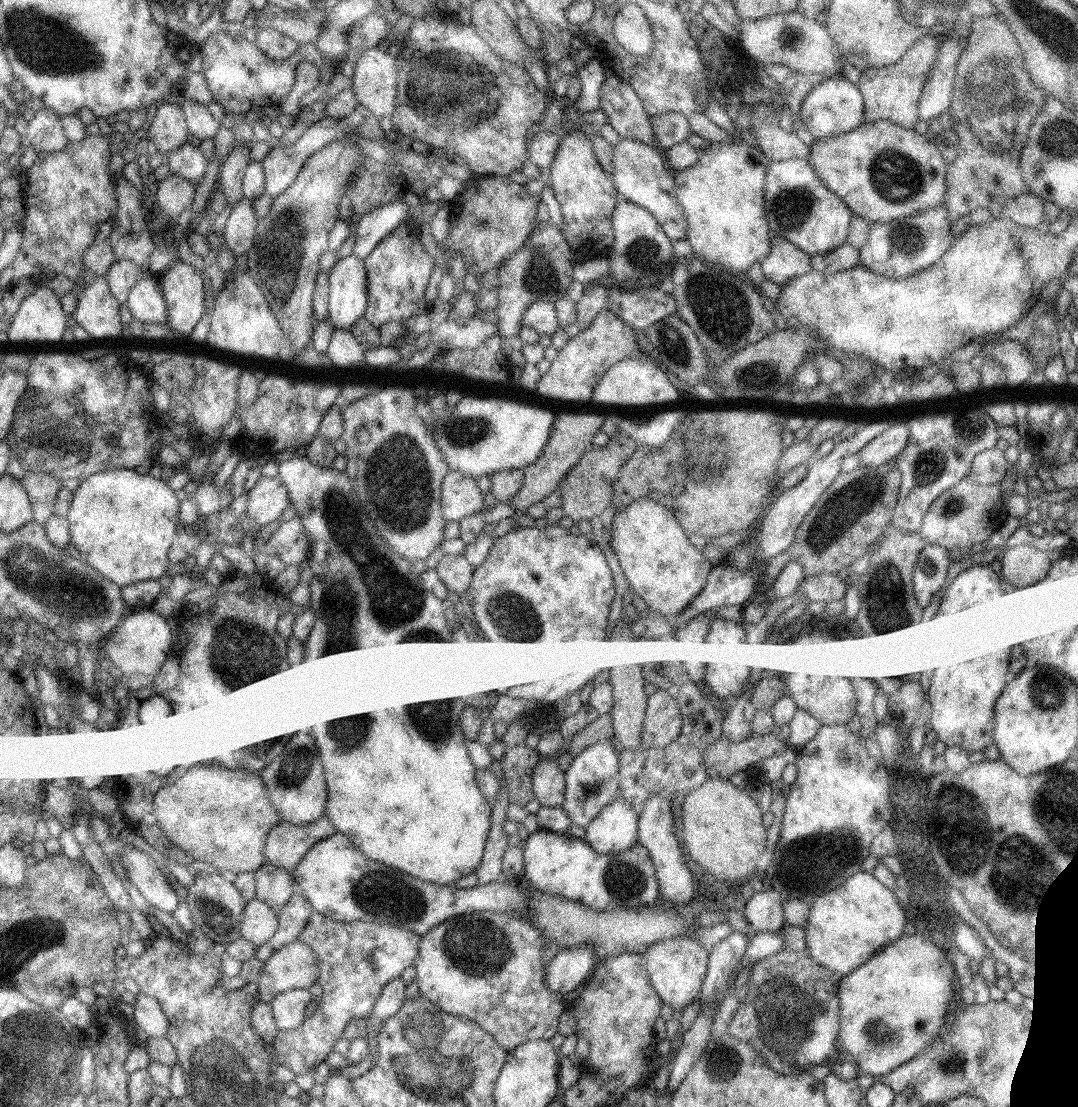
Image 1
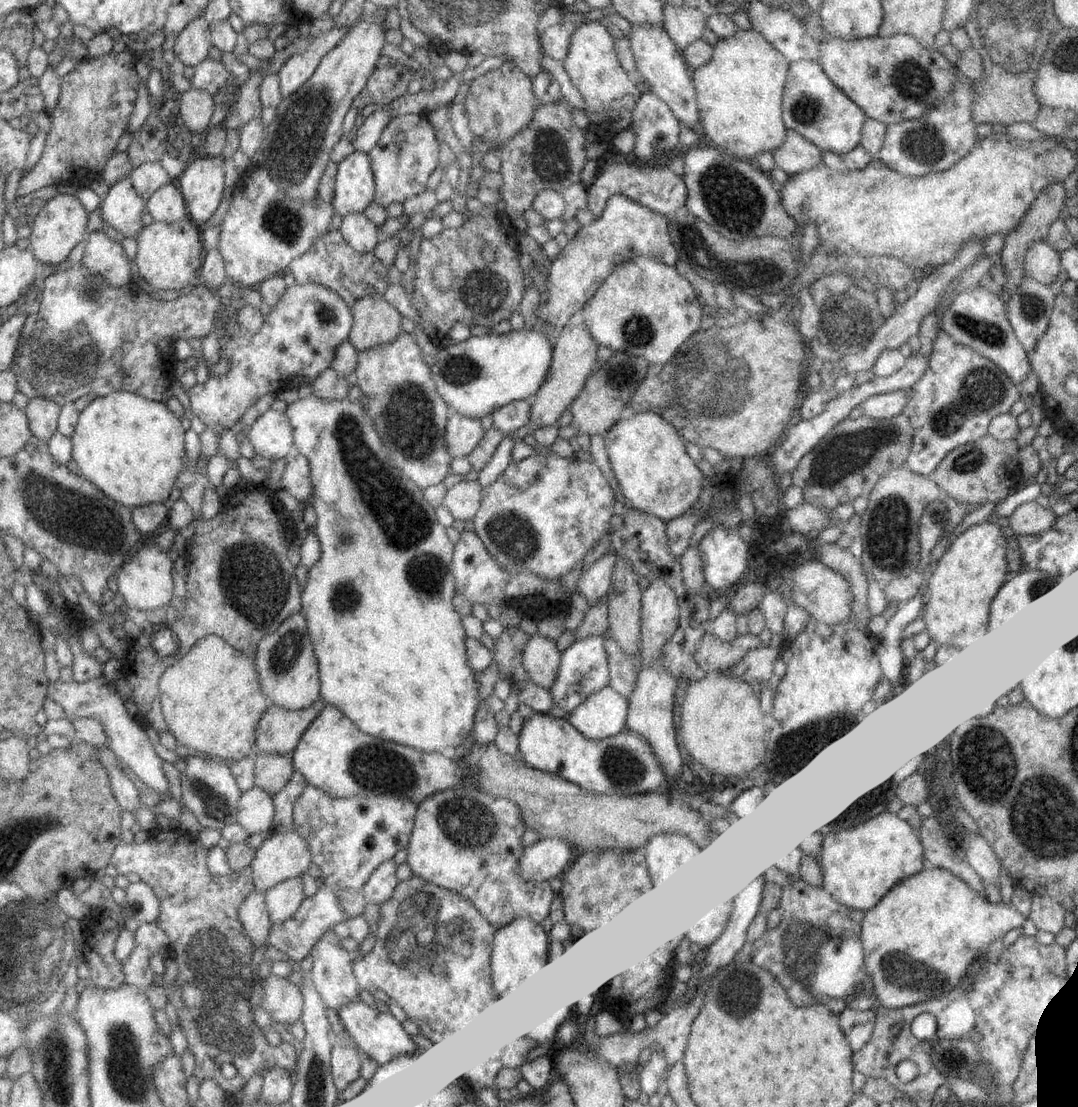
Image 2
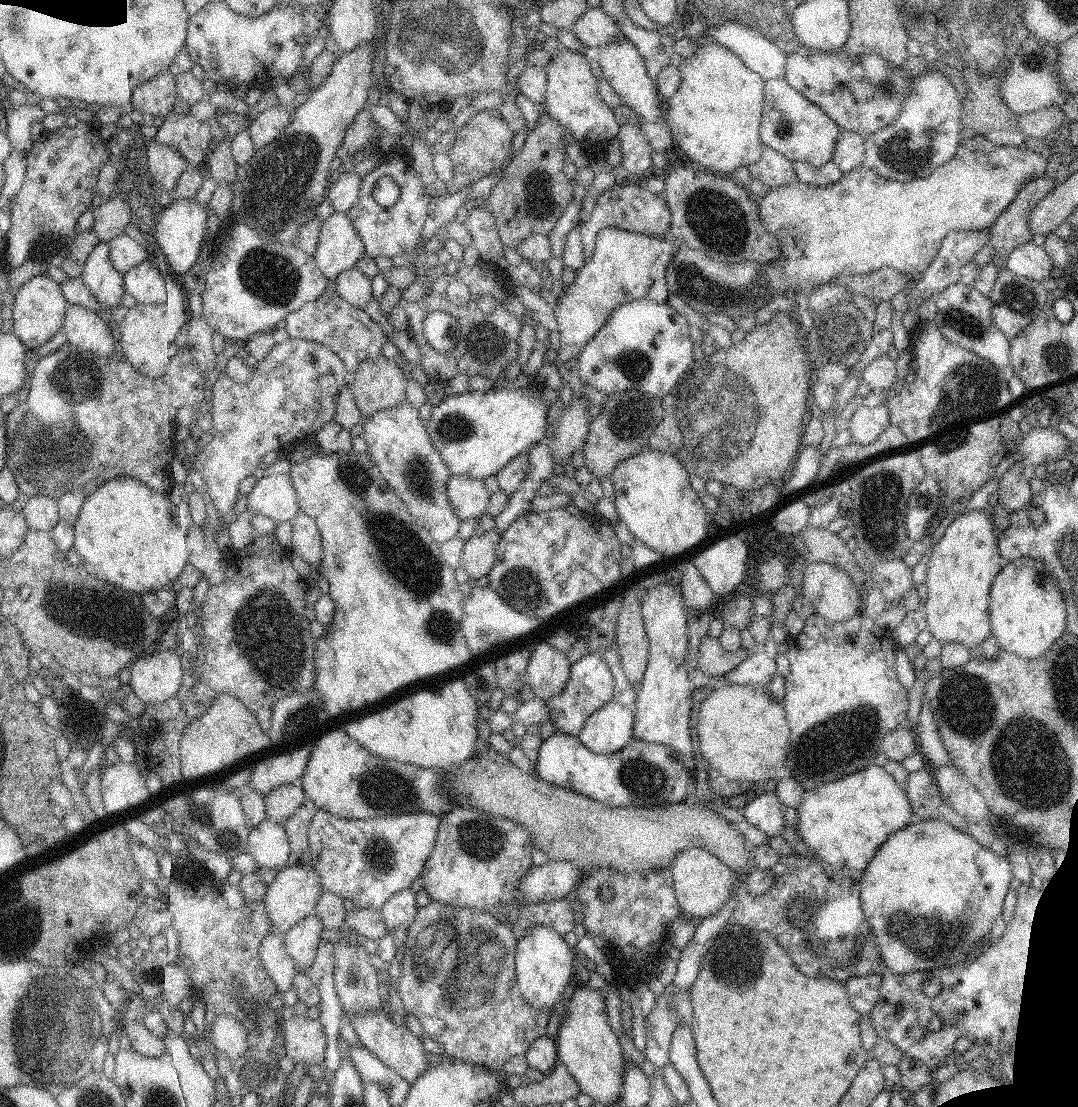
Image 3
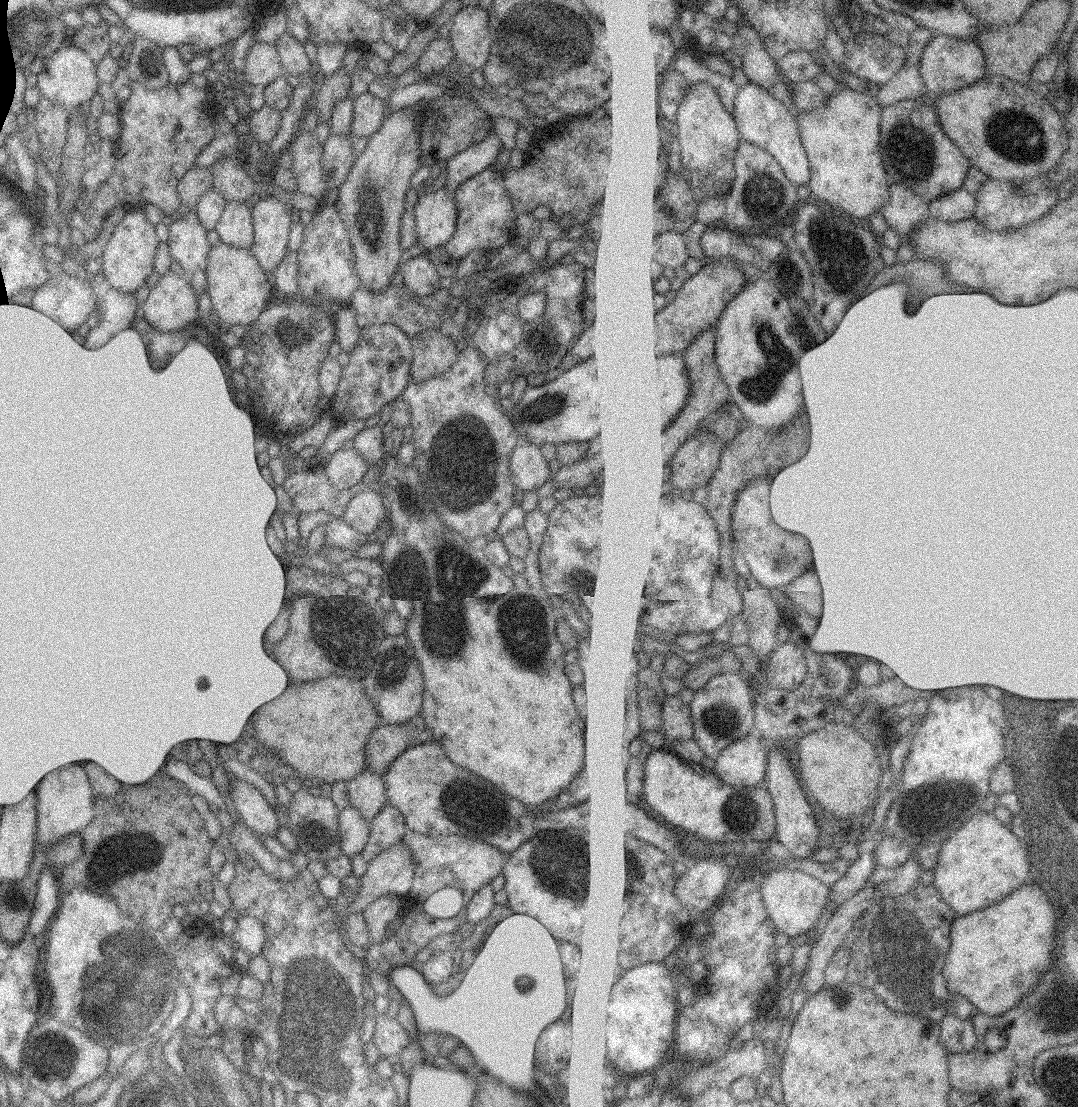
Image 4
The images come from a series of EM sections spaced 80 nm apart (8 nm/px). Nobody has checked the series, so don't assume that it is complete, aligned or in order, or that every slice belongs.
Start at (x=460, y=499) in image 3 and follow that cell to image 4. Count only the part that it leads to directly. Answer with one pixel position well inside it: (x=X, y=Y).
(x=528, y=469)

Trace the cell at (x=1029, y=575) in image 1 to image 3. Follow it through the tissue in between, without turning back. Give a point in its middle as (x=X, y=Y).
(x=1014, y=491)

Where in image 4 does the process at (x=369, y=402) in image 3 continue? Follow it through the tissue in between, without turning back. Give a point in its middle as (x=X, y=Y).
(x=434, y=352)

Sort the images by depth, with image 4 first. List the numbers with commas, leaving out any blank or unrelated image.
4, 1, 2, 3

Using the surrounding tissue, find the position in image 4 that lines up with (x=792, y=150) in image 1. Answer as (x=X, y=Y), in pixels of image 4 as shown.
(x=910, y=98)

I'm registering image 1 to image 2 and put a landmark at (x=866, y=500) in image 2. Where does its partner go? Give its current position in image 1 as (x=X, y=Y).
(x=858, y=561)

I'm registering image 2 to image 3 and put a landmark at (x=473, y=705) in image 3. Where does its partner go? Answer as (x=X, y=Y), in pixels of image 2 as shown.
(x=464, y=687)

